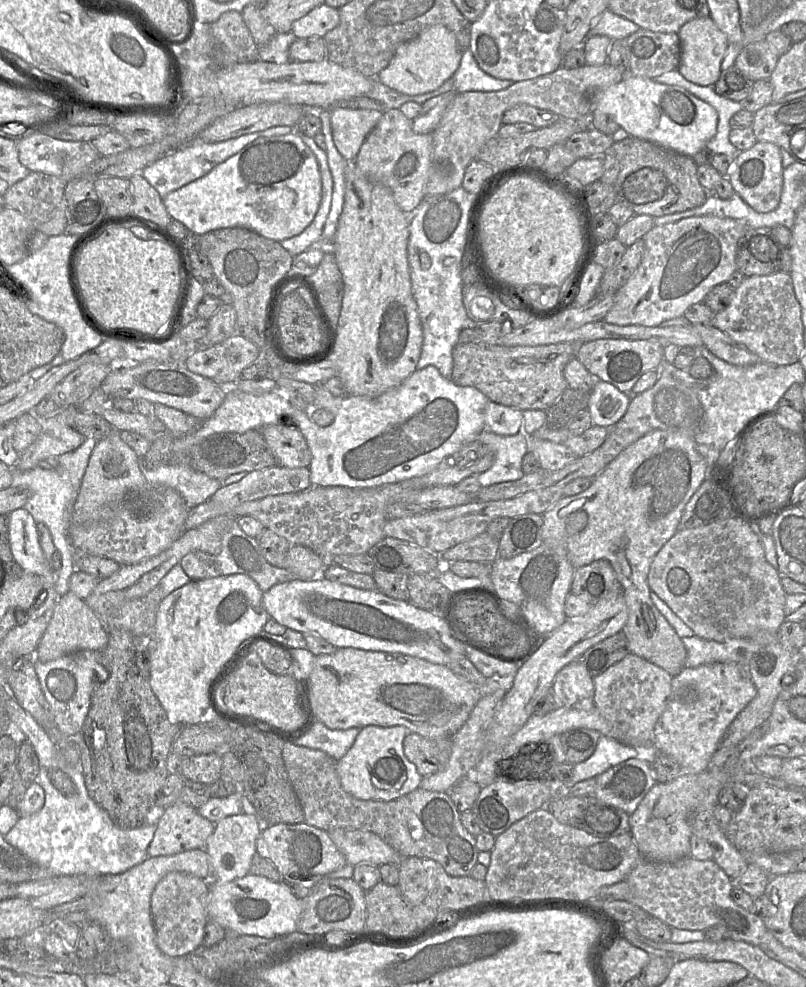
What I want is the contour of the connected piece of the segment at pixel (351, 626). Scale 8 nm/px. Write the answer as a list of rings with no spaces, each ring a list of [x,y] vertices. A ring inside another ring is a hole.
[[[292,580],[263,593],[262,604],[270,618],[300,633],[317,635],[336,648],[398,653],[445,665],[465,656],[467,645],[451,622],[440,614],[420,609],[409,601],[329,581]]]

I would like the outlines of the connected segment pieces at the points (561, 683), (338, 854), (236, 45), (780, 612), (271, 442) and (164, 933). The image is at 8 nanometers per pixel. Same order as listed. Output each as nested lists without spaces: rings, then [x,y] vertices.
[[[581,659],[566,665],[557,673],[552,689],[558,707],[587,711],[595,708],[593,679]]]
[[[306,823],[262,826],[262,832],[256,840],[256,852],[275,865],[282,879],[283,876],[327,876],[347,863],[344,854],[333,843],[328,832]]]
[[[227,11],[211,25],[213,36],[238,59],[238,63],[259,60],[256,46],[242,15],[237,11]]]
[[[734,516],[701,527],[678,530],[654,557],[648,573],[648,584],[650,589],[694,631],[695,635],[705,640],[724,642],[730,638],[748,638],[759,631],[778,631],[785,621],[785,603],[787,594],[781,584],[781,575],[778,570],[766,560],[760,538],[753,531],[750,523]]]
[[[274,424],[262,427],[260,432],[275,456],[277,466],[309,467],[312,453],[299,428]]]
[[[170,872],[157,883],[151,895],[151,915],[157,945],[164,954],[181,957],[202,945],[210,887],[209,881],[182,872]]]

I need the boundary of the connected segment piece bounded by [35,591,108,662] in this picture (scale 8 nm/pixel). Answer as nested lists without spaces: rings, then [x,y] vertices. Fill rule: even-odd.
[[[68,591],[59,598],[52,618],[35,651],[35,661],[49,662],[77,651],[102,651],[108,644],[108,633],[101,620],[86,602]]]

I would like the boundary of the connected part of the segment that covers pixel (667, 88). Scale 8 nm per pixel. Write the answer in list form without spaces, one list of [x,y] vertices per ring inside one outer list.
[[[626,75],[620,82],[593,96],[591,114],[611,115],[631,137],[693,157],[715,136],[718,114],[713,106],[686,89],[654,79]]]

